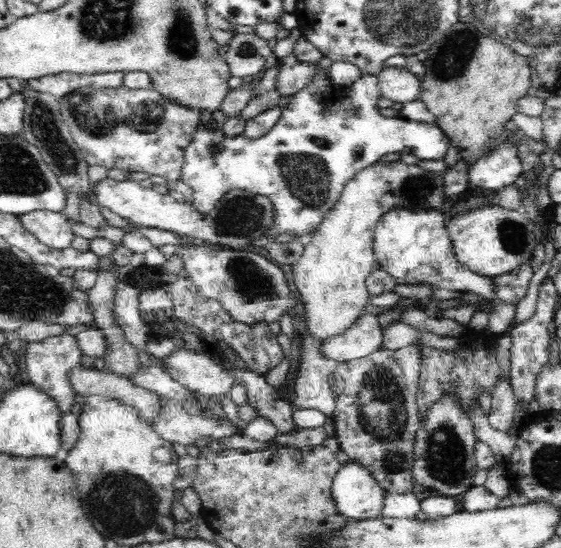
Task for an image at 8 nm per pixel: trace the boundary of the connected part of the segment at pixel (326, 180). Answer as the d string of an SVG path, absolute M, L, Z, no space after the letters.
M318 62L311 63L315 63L315 72L312 73L311 80L309 80L303 88L299 89L299 92L290 96L287 106L281 108L280 120L276 121L275 126L273 126L267 134L261 136L261 138L257 138L257 140L248 140L245 136L242 136L242 134L235 136L235 138L226 138L221 125L216 125L215 128L210 128L210 126L208 126L208 122L213 120L210 112L201 112L201 124L199 124L199 128L195 130L191 144L187 146L180 178L181 181L185 182L185 184L192 189L192 206L198 209L199 212L205 214L205 212L209 212L211 209L215 208L219 203L219 200L221 200L224 195L230 193L231 190L247 190L251 193L267 197L267 199L271 201L271 204L273 204L274 227L266 232L267 236L269 236L269 234L271 236L277 236L278 234L293 234L293 236L301 236L299 239L304 241L311 238L313 232L315 232L315 228L321 224L321 221L326 216L327 212L329 212L329 210L331 210L331 208L333 208L333 206L339 201L347 182L352 180L357 172L361 172L361 170L371 167L371 164L375 164L375 162L378 162L383 156L399 152L415 156L418 161L443 161L443 158L446 157L450 141L446 134L444 134L435 124L425 124L424 122L406 120L402 117L387 118L387 116L382 116L381 113L379 113L379 107L377 106L377 99L380 97L378 77L371 74L361 74L351 86L337 86L334 82L331 82L330 79L325 79L325 73L323 73L321 68L317 66Z

